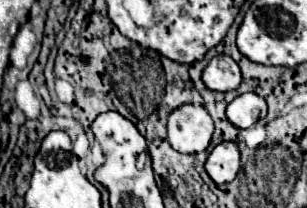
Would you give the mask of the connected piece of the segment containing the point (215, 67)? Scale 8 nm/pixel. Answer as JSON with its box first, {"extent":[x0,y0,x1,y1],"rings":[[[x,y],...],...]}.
{"extent":[202,54,242,92],"rings":[[[220,54],[208,62],[206,70],[202,72],[202,82],[214,92],[236,90],[242,82],[240,68],[230,56]]]}

